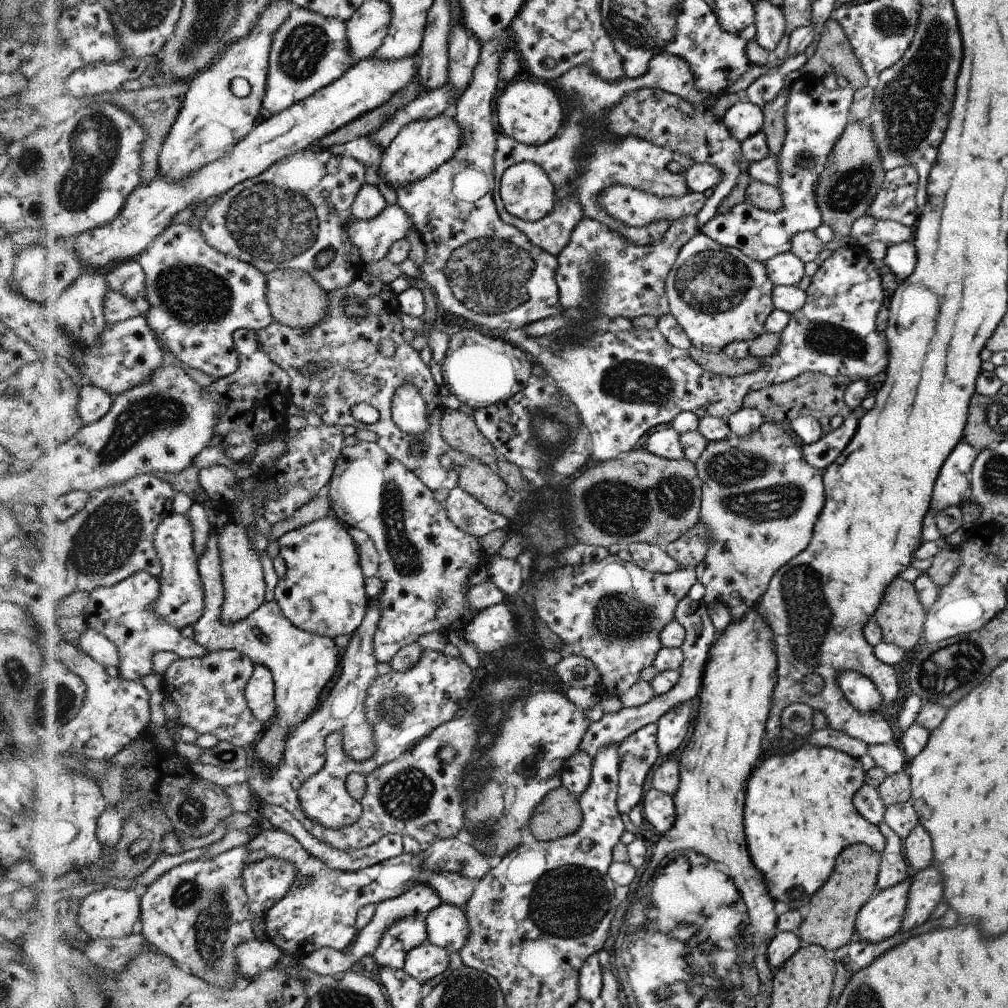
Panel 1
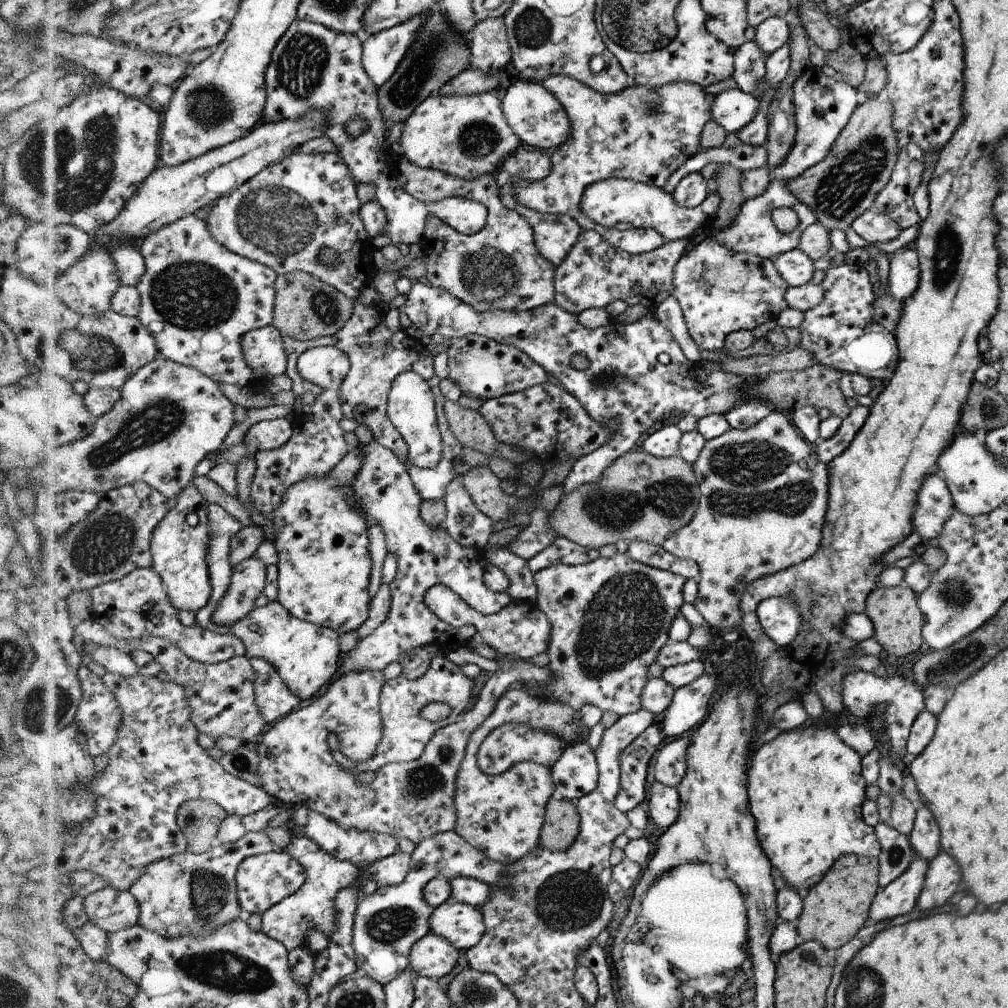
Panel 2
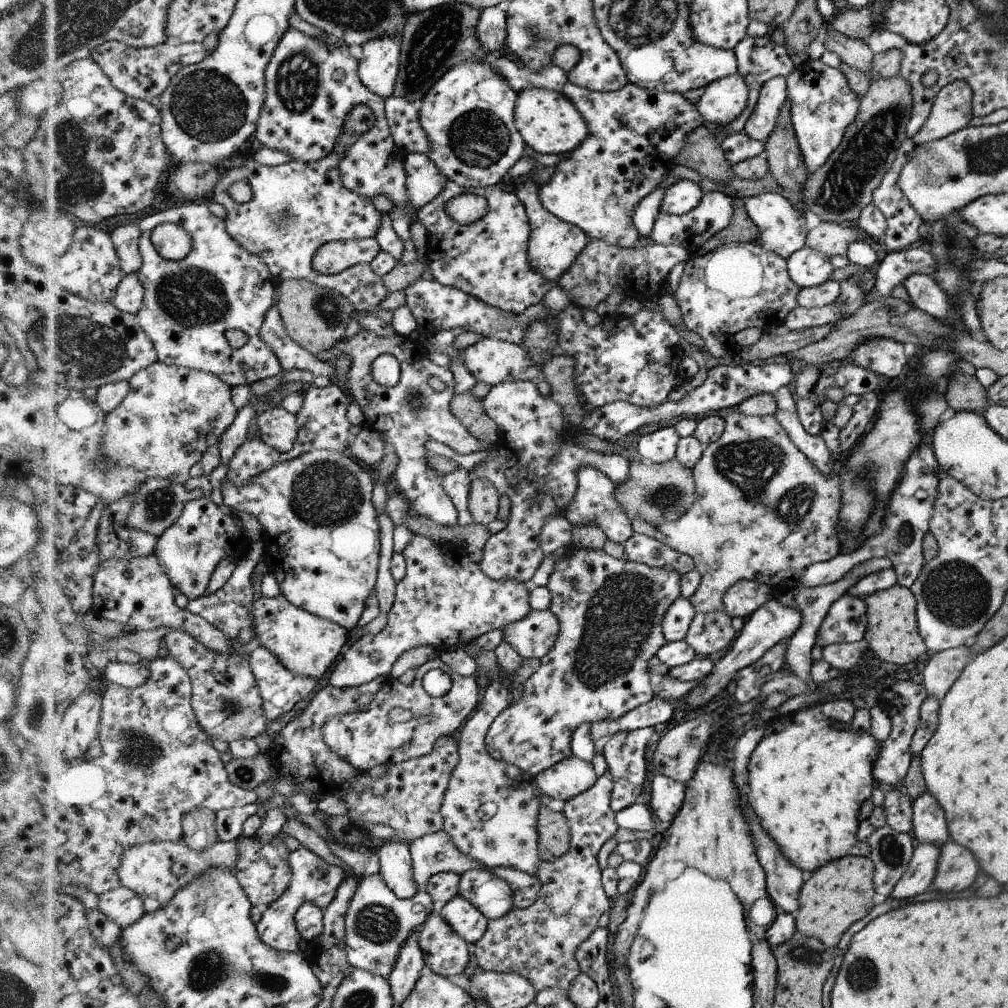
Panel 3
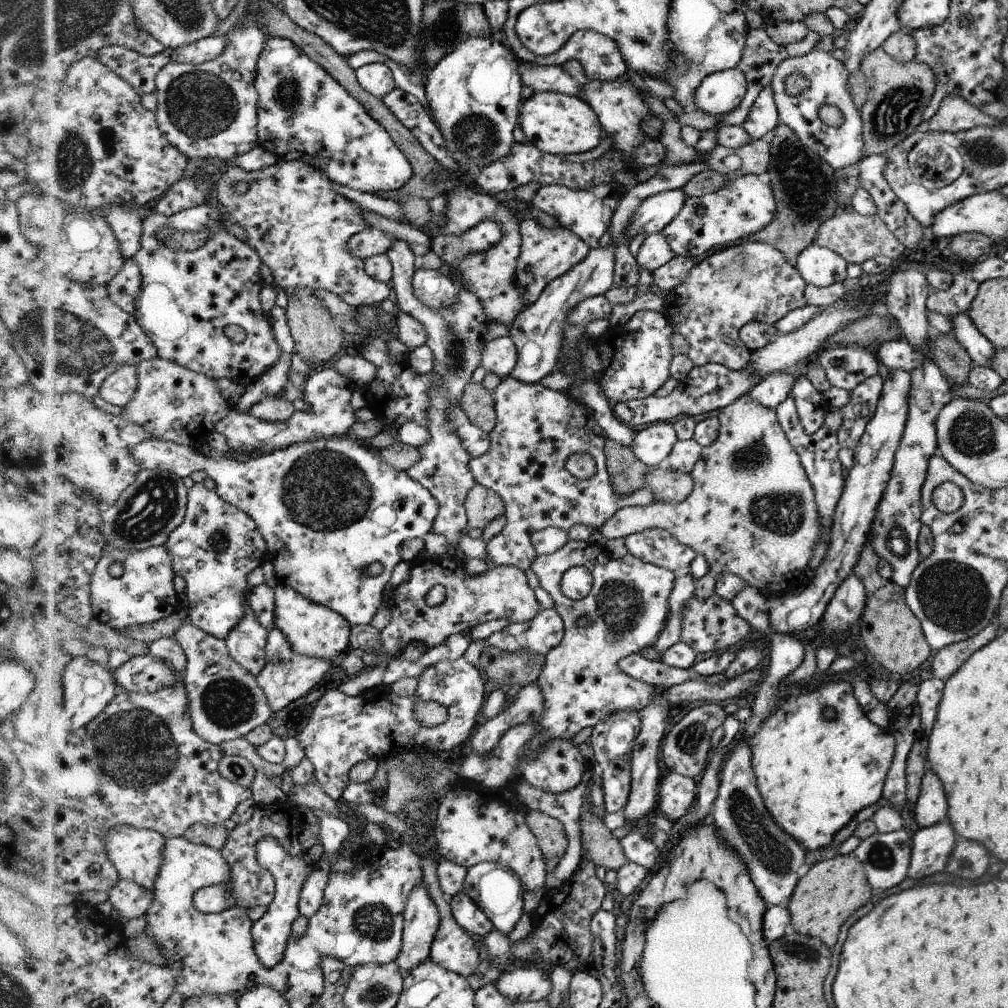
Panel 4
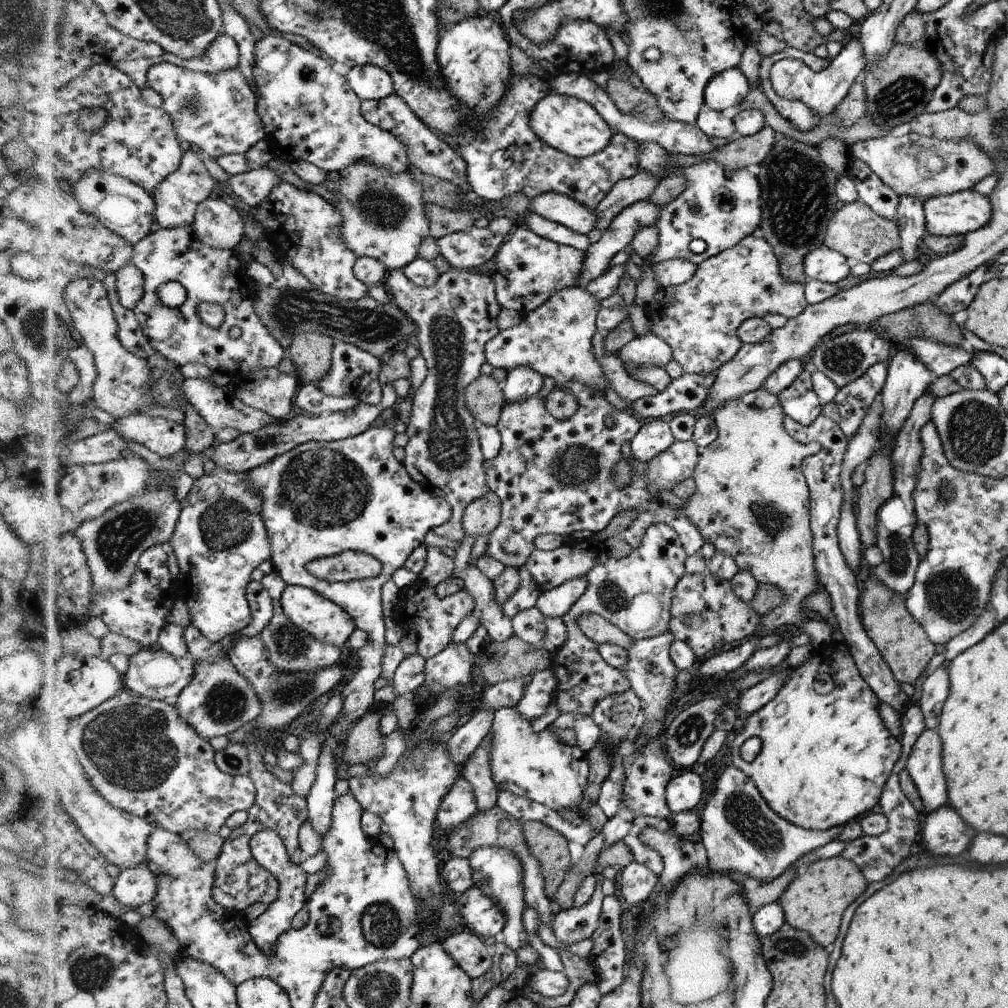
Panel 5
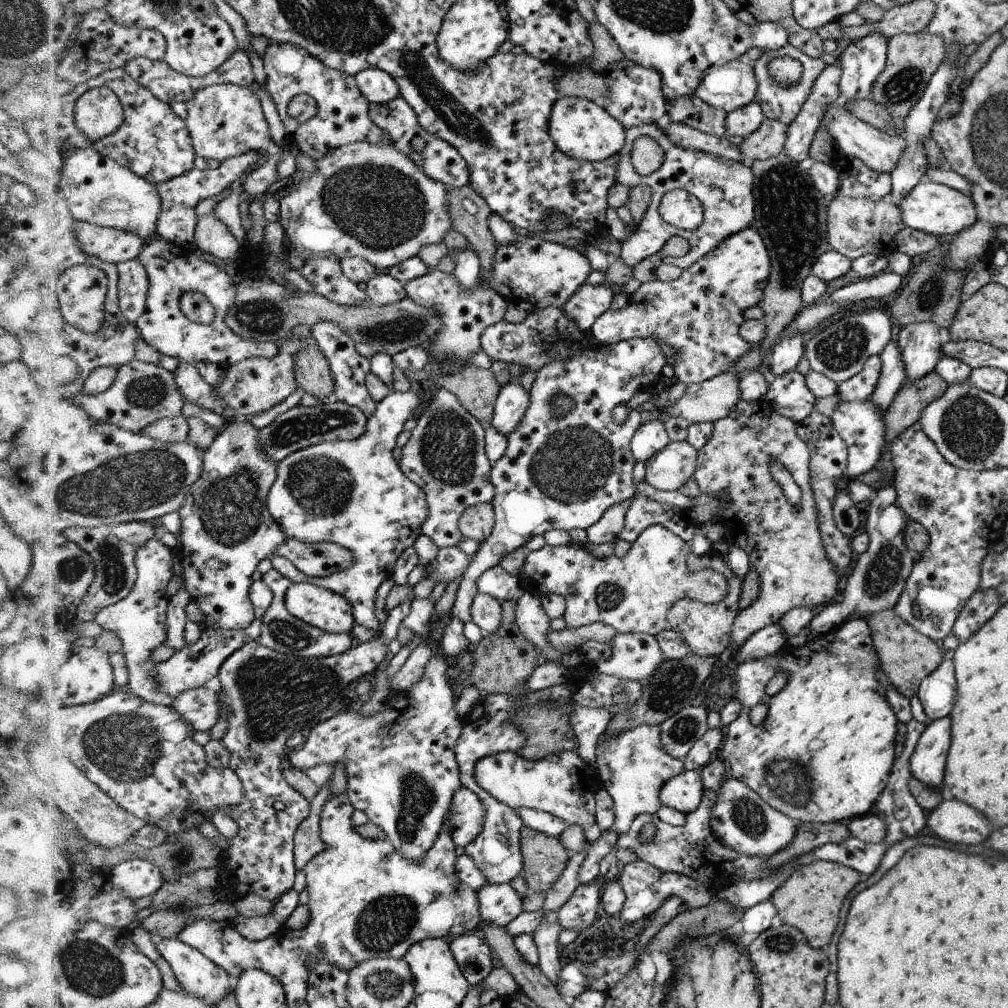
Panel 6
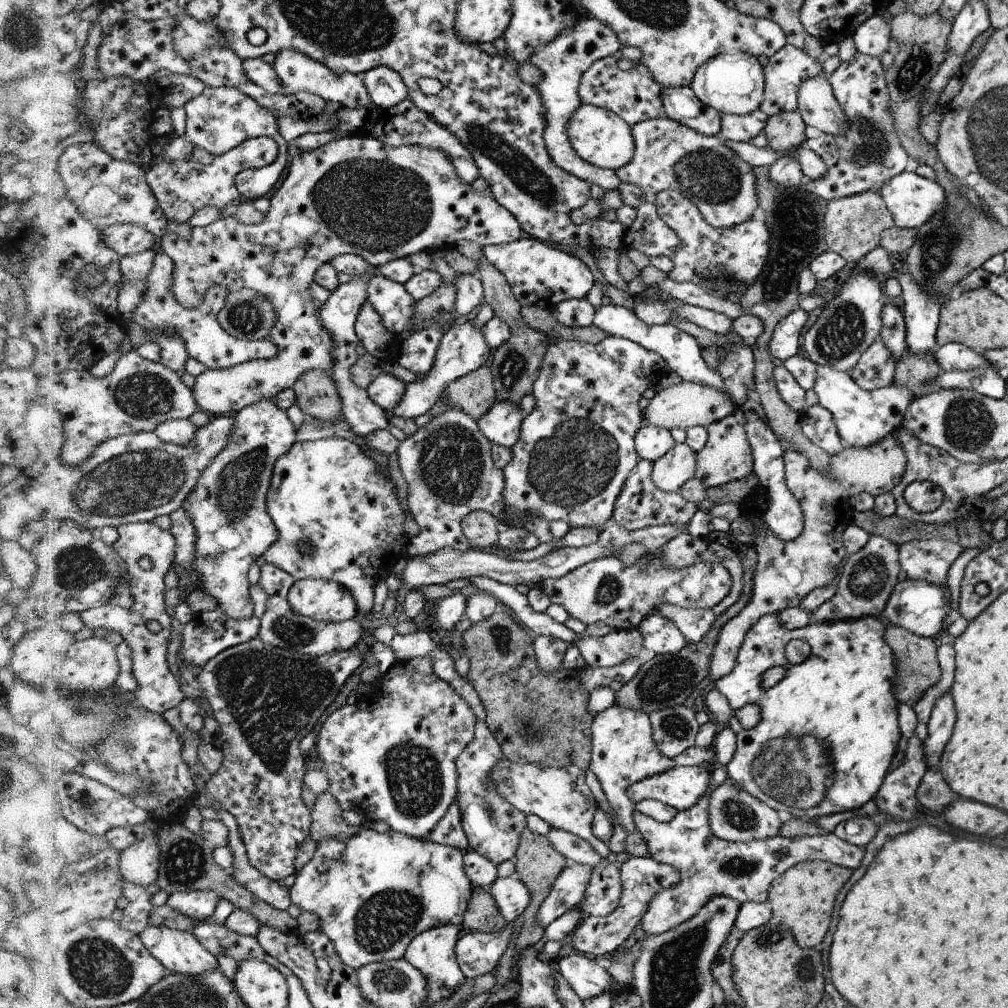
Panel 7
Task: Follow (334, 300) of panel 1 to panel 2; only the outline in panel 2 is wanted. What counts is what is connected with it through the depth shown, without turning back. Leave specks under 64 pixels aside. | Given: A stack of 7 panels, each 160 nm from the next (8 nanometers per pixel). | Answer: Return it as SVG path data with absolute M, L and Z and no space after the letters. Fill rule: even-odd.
M359 298L354 300L352 316L335 335L320 337L309 341L299 341L293 336L283 336L289 354L289 368L287 374L293 381L292 390L298 399L302 397L302 394L306 394L306 391L312 392L315 395L321 392L319 386L301 377L301 373L297 369L297 360L305 350L313 349L314 347L335 346L349 358L349 371L339 388L339 397L344 403L342 410L345 410L346 418L355 419L359 425L364 424L364 426L368 426L376 442L381 443L382 446L390 450L394 450L394 454L398 454L398 458L406 458L406 456L409 456L408 445L406 446L406 441L387 417L387 395L390 392L392 381L400 373L414 371L416 374L419 374L430 385L433 395L435 396L437 423L439 424L439 431L441 432L443 451L441 452L442 458L438 464L439 468L436 470L436 474L432 474L432 470L422 470L422 468L413 465L410 466L410 478L414 478L414 482L418 482L418 490L422 490L422 494L426 494L426 500L443 498L448 489L448 484L454 476L450 464L454 461L454 458L461 455L464 450L460 441L449 429L449 424L445 417L445 410L443 409L445 400L438 387L441 378L434 370L433 355L429 353L425 345L420 344L420 341L416 342L409 331L397 329L390 332L390 330L386 328L387 324L384 324L384 320L378 320L378 324L372 328L372 304L365 306L359 301ZM386 342L390 342L390 349L384 352ZM358 405L365 406L365 410L362 413L355 412L355 406ZM434 476L436 476L438 480L440 480L440 478L446 480L447 484L442 486L442 484L438 482L438 486L434 486Z

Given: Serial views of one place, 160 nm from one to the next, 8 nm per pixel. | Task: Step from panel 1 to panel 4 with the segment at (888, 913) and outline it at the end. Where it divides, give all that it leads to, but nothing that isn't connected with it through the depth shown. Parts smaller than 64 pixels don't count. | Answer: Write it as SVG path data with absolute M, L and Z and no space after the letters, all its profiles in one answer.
M942 821L930 828L918 829L913 843L913 857L909 864L909 878L922 880L936 872L942 872L954 844L956 834L948 822Z

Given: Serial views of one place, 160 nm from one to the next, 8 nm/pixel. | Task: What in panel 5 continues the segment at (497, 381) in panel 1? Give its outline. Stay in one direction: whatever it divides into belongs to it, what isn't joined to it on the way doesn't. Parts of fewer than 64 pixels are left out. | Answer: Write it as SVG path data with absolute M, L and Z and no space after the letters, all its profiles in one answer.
M582 286L559 290L540 308L523 316L518 326L499 332L485 349L485 359L493 368L509 371L529 366L541 375L551 376L556 384L579 382L604 395L606 379L592 353L592 336L602 307L599 300Z

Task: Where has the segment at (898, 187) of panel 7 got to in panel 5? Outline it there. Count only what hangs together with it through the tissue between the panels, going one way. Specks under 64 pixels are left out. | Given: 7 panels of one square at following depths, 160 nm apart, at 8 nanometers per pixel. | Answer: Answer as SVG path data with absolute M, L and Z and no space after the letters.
M966 189L924 202L925 227L939 237L965 236L989 224L994 206L989 195Z

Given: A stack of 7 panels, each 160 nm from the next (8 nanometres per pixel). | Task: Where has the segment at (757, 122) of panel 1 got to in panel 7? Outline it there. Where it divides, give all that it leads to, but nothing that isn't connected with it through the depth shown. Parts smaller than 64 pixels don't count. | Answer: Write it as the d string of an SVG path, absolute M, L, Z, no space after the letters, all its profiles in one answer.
M740 51L719 54L700 65L694 73L691 86L706 106L721 111L722 116L750 114L758 109L764 100L765 71L754 55Z

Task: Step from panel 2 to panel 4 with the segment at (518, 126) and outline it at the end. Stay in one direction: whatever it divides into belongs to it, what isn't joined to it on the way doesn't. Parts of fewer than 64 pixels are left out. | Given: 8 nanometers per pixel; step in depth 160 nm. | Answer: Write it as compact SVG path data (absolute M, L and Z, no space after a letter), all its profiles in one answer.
M554 91L535 92L521 108L521 136L545 153L560 155L580 154L598 146L602 140L601 123L593 107L577 96Z

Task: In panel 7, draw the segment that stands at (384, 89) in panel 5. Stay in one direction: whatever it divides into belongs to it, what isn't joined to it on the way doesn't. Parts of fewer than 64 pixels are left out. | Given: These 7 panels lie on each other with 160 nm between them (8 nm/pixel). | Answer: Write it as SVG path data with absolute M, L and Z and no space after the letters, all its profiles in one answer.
M376 66L363 73L363 78L372 102L381 111L389 110L409 96L401 74L390 67Z

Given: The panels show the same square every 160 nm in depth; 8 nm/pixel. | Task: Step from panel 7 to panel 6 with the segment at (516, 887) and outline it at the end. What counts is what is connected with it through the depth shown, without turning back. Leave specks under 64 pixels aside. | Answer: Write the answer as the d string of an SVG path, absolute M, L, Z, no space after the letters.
M486 883L477 891L477 905L481 922L508 926L522 912L522 901L510 884L491 885Z

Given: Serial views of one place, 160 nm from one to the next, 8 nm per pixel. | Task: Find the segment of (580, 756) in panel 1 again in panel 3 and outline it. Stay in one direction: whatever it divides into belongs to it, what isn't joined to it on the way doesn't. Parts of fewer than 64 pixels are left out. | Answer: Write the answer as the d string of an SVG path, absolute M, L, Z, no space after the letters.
M574 756L557 762L544 773L538 773L535 778L544 794L562 803L584 793L597 782L592 763Z

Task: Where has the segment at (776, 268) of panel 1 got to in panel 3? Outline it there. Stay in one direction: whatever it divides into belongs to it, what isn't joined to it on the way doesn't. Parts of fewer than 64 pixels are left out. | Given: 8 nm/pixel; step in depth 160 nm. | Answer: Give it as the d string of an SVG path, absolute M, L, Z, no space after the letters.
M805 246L786 259L789 277L801 288L823 285L835 270L829 258L822 251Z

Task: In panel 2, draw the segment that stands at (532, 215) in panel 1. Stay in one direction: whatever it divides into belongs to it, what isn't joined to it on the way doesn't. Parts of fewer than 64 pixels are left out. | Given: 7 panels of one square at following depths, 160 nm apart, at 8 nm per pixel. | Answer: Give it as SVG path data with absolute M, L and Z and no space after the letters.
M554 75L541 83L546 90L551 91L561 101L562 106L568 112L572 129L570 129L569 138L560 145L559 150L554 152L552 156L554 166L546 178L535 181L524 177L514 177L511 180L512 194L518 204L540 214L569 214L580 223L583 230L597 230L611 245L633 255L646 254L662 246L666 240L657 230L628 229L621 231L602 226L601 223L591 219L581 209L584 192L595 182L611 178L630 179L663 189L668 178L688 158L701 152L703 148L702 132L705 125L712 120L711 109L715 102L715 95L707 93L700 85L682 81L669 82L659 88L631 83L621 93L616 94L602 94L580 79L568 75Z

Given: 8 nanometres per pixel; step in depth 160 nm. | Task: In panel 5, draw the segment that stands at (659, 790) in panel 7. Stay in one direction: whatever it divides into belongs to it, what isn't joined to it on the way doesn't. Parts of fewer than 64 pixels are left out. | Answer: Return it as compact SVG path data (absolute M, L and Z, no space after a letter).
M693 769L673 777L665 790L665 799L673 813L696 810L705 794L703 780Z

